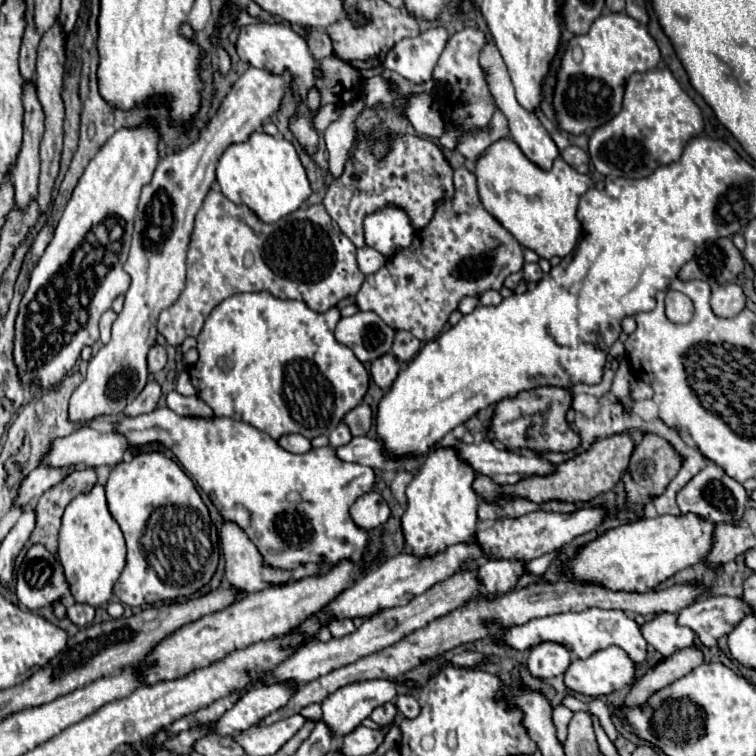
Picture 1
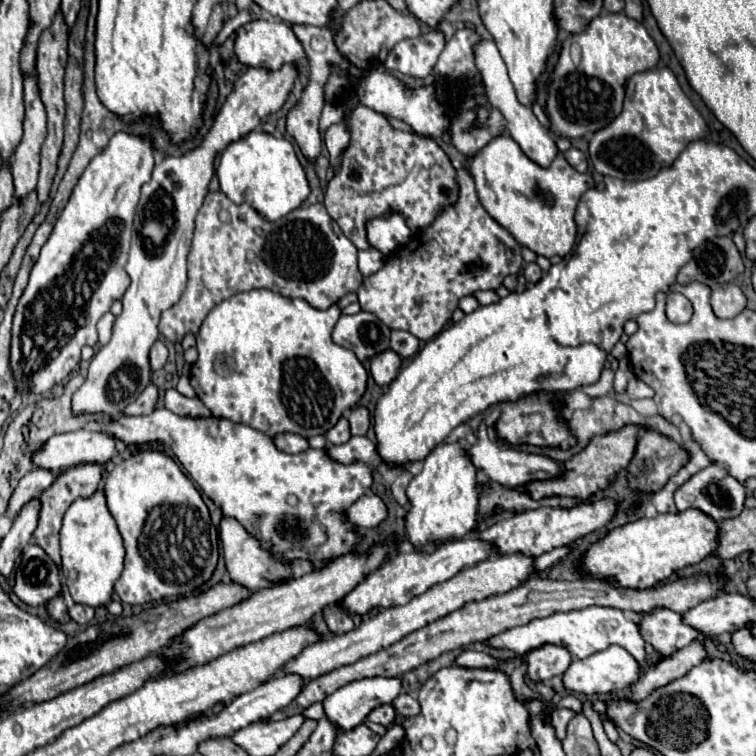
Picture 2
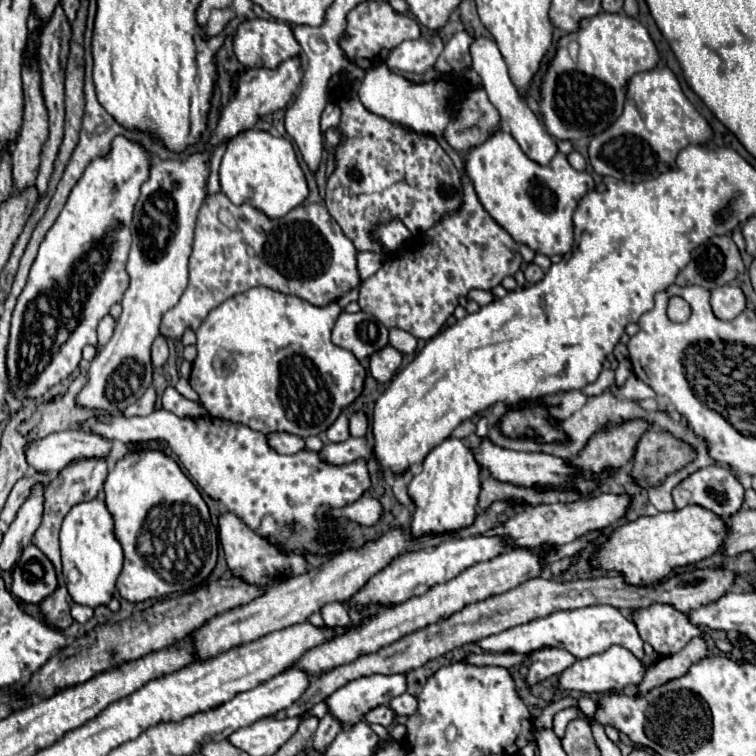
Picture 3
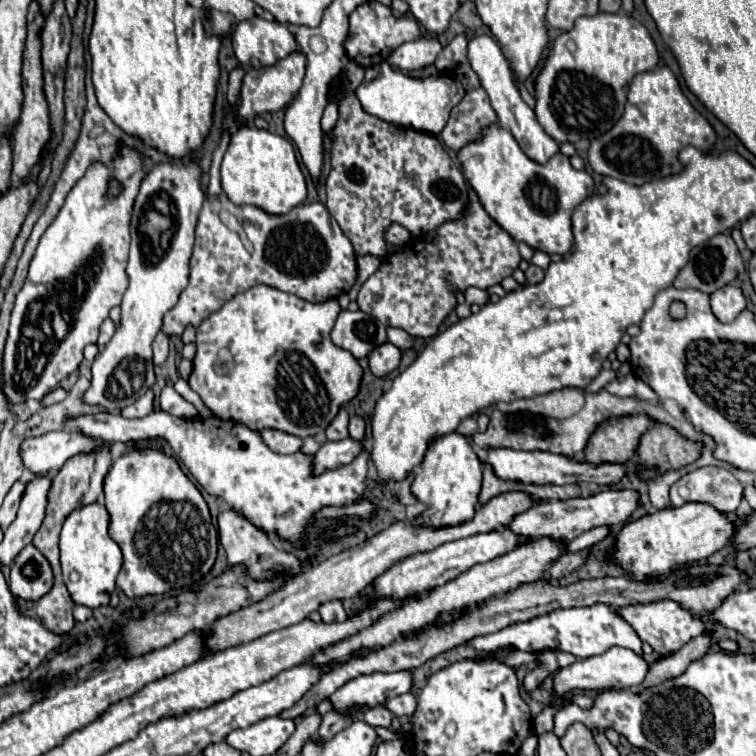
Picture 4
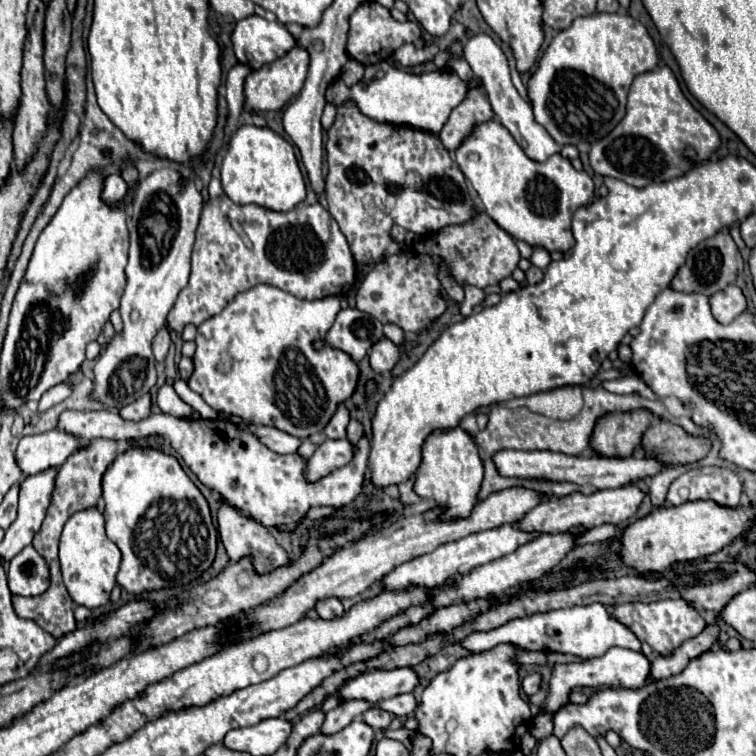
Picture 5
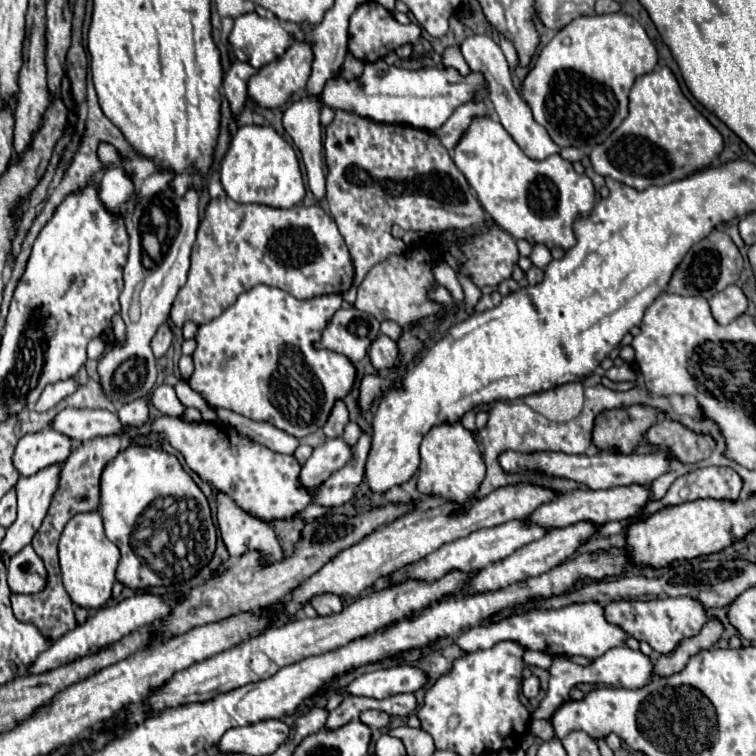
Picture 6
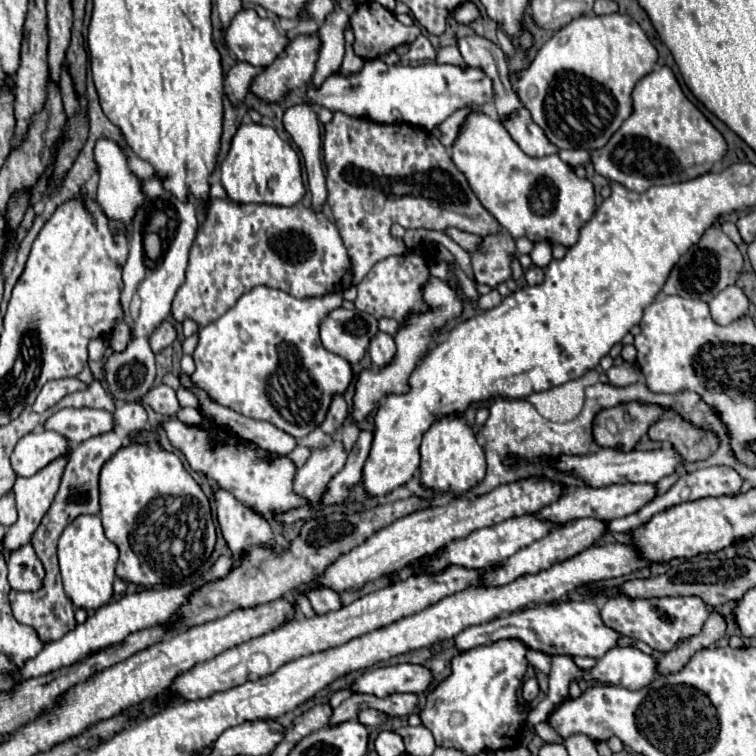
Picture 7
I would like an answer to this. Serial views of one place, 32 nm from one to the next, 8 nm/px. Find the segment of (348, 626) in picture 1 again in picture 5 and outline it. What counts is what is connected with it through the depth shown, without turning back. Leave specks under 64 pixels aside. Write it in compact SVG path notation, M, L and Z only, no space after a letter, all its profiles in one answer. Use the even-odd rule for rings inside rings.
M328 598L328 600L318 600L316 602L316 612L318 612L320 618L330 620L334 616L342 616L344 608L342 608L340 598Z

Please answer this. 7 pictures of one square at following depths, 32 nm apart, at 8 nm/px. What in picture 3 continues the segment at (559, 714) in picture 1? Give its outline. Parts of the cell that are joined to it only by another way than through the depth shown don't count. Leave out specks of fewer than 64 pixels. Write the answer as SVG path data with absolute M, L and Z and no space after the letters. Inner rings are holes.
M576 706L560 710L560 712L554 716L554 734L556 734L558 738L562 738L564 732L566 732L566 726L568 726L574 718L586 718L586 714L584 714L580 708L576 708Z

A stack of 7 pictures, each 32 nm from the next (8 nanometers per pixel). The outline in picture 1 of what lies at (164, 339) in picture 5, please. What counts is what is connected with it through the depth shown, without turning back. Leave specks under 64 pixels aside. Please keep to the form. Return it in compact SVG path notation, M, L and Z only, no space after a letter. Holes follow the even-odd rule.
M154 344L148 354L148 370L160 372L164 368L164 364L166 364L166 348L160 344Z

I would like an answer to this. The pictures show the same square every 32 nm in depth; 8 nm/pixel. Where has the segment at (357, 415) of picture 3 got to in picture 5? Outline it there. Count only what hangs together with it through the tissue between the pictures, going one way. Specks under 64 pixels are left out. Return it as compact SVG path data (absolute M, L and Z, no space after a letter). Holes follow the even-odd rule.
M350 420L348 428L346 428L346 440L356 444L360 438L364 436L364 430L362 430L362 424L358 420Z

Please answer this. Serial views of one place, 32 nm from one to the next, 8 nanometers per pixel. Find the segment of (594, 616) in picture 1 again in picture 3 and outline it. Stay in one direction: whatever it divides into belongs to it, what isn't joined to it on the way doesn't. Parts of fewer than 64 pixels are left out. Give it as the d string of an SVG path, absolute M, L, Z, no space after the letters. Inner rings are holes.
M588 606L588 608L574 608L574 610L560 610L552 612L550 616L530 620L528 624L520 624L516 628L508 628L504 632L486 636L484 640L476 642L486 652L534 652L536 648L564 648L576 658L588 658L600 652L606 652L610 646L618 644L628 648L636 658L644 656L642 640L636 626L616 608L612 606Z

